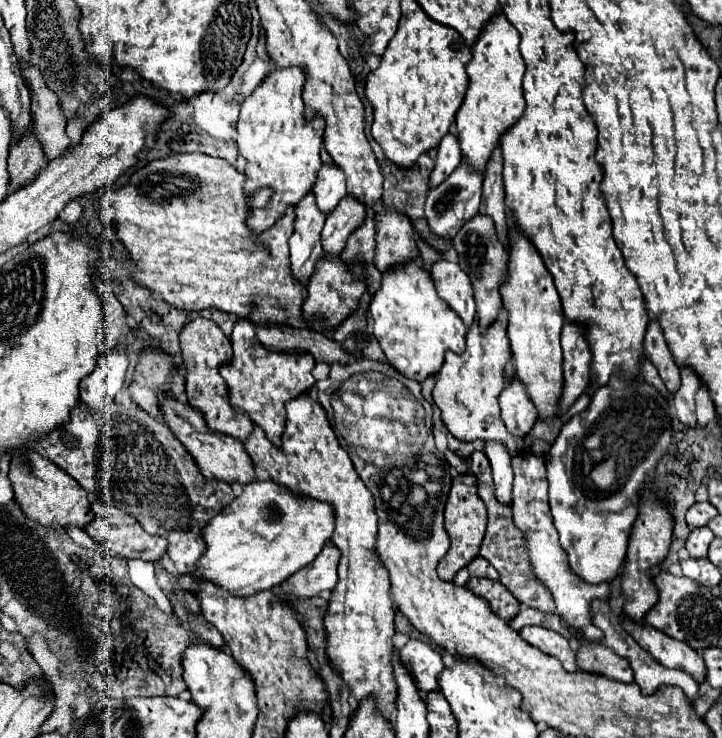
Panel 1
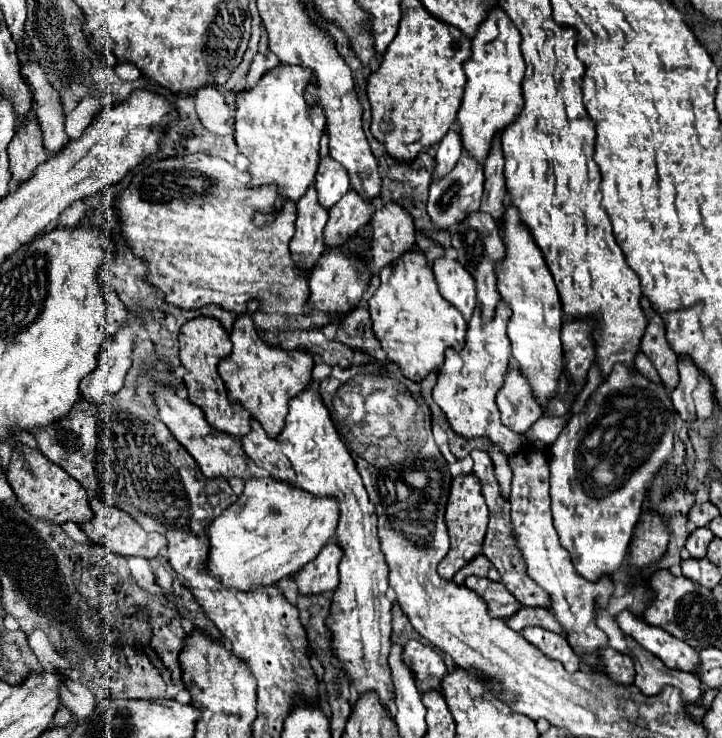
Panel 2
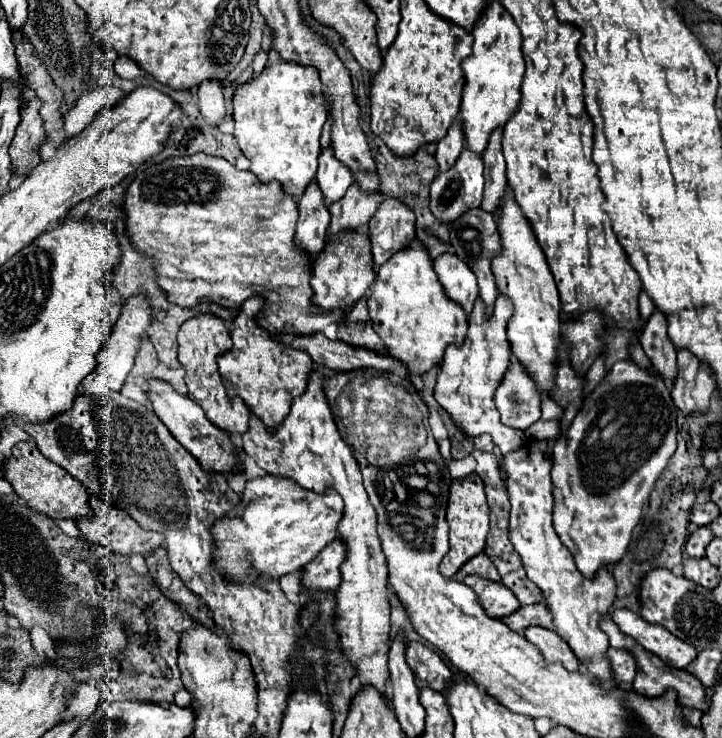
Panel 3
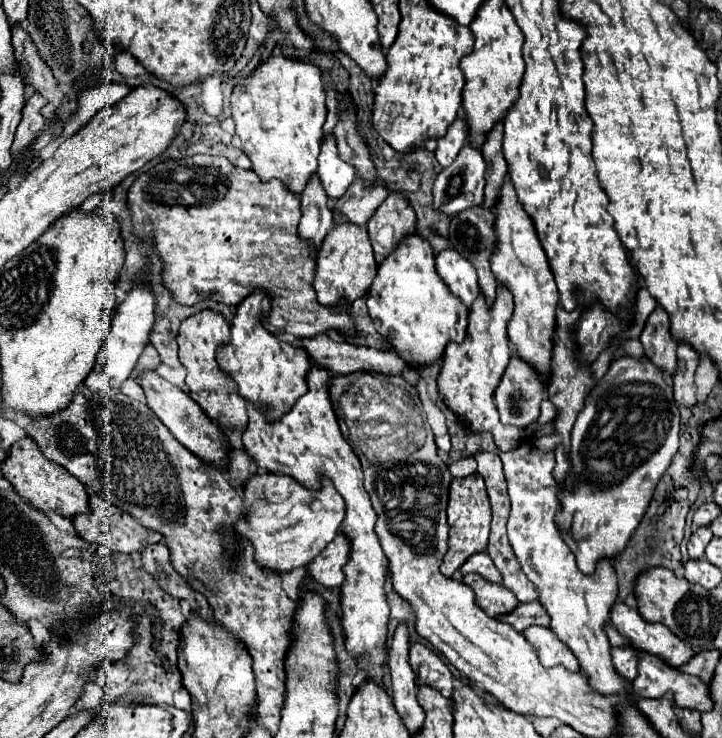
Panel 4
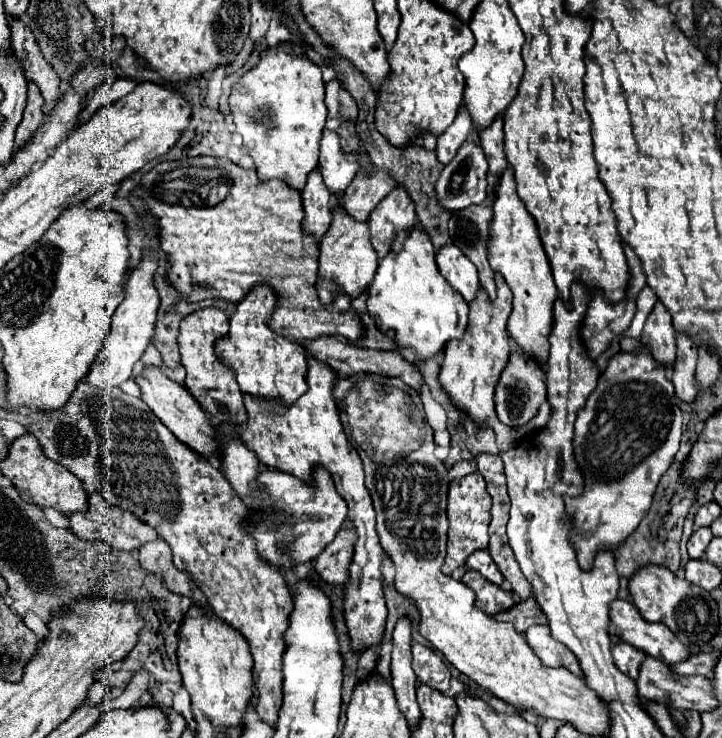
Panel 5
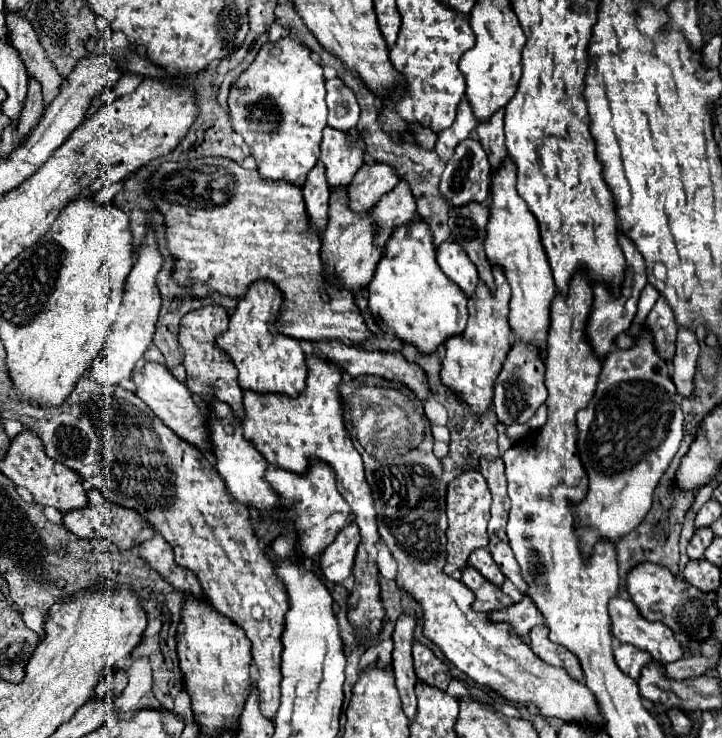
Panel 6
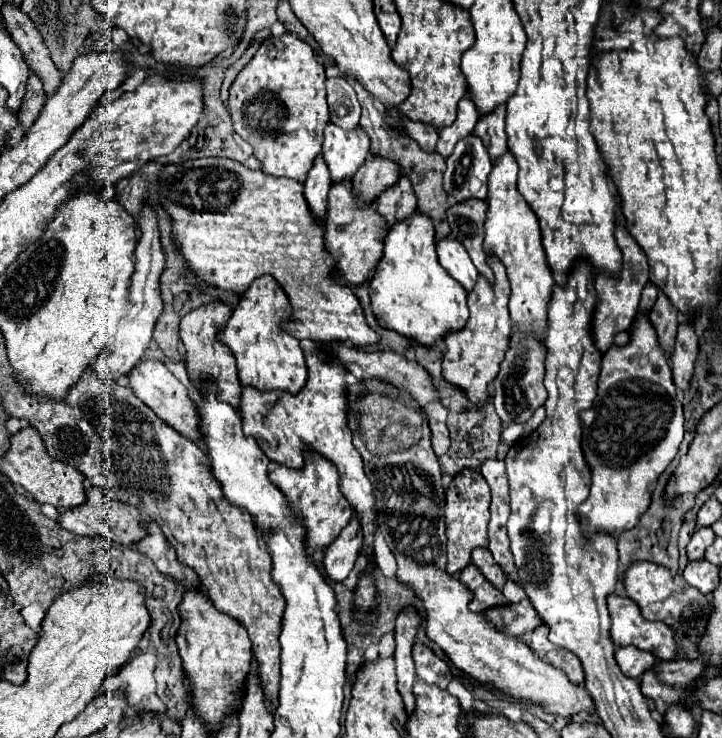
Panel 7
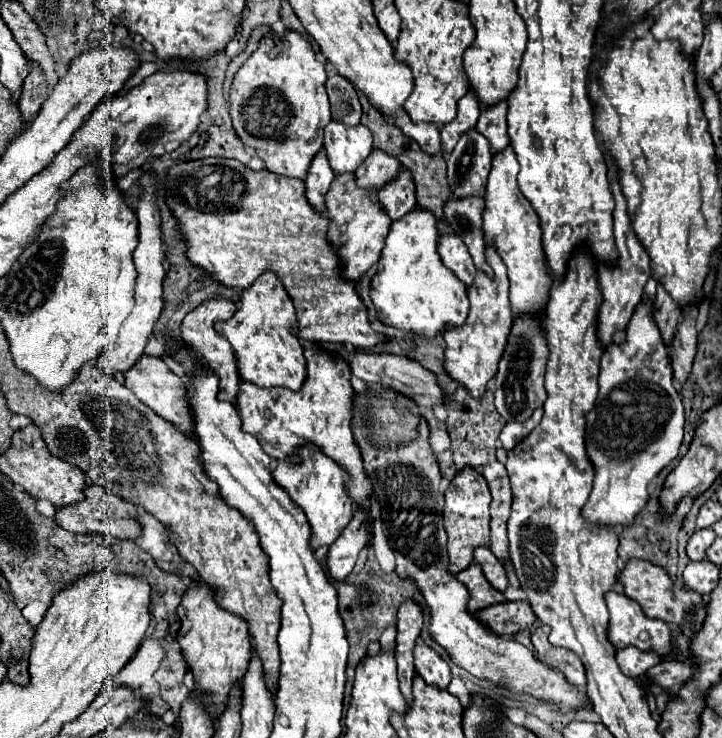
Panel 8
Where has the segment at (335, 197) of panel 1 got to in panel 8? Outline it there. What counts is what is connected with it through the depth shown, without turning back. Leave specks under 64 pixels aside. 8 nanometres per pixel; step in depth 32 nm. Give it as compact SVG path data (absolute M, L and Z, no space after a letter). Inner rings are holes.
M332 120L324 128L324 150L334 176L356 172L356 168L372 152L372 136L362 124L346 128L344 124Z

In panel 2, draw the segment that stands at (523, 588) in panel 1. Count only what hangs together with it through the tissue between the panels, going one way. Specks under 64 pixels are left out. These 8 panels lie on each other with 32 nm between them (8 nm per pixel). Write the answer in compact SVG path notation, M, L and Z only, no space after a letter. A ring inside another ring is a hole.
M474 450L470 456L474 460L472 472L480 478L482 496L484 496L486 506L490 510L490 522L488 522L488 532L486 532L486 538L484 538L484 544L482 544L482 554L496 566L496 570L500 572L500 582L514 594L514 598L522 606L540 606L540 608L550 610L550 600L548 600L544 588L540 588L534 580L530 580L530 576L526 572L524 556L522 556L520 548L516 546L516 532L512 532L514 528L512 528L512 522L510 522L510 504L508 504L508 500L504 500L498 494L498 484L496 484L496 476L492 474L492 460L490 460L488 452Z

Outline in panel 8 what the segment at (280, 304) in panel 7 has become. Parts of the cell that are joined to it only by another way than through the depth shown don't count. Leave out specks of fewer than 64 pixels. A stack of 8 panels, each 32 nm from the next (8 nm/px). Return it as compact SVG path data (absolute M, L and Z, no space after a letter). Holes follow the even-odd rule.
M264 272L242 294L244 300L240 300L236 314L218 328L236 354L240 380L252 382L260 388L280 386L294 392L300 390L306 380L306 360L300 340L296 338L296 312L292 300L278 276L274 272Z

